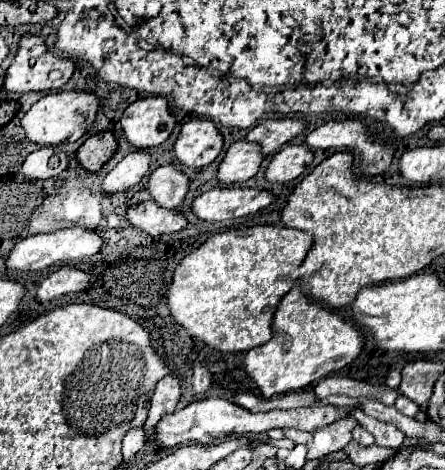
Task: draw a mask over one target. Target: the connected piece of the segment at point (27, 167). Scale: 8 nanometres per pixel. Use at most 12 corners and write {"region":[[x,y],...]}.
{"region":[[54,146],[34,150],[22,164],[30,180],[52,178],[68,168]]}

